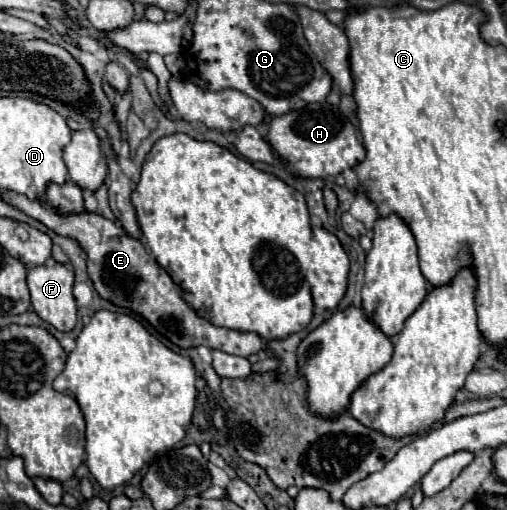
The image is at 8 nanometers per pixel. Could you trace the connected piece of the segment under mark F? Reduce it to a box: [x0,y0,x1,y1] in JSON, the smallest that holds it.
[27,265,77,331]

